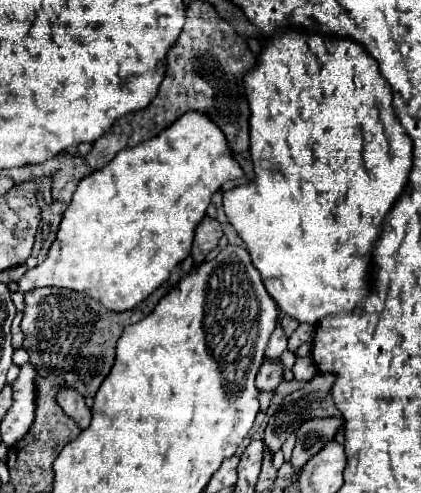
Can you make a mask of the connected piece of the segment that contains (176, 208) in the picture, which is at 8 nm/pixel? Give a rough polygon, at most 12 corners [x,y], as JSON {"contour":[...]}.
{"contour":[[189,111],[79,183],[19,293],[135,307],[245,173]]}

